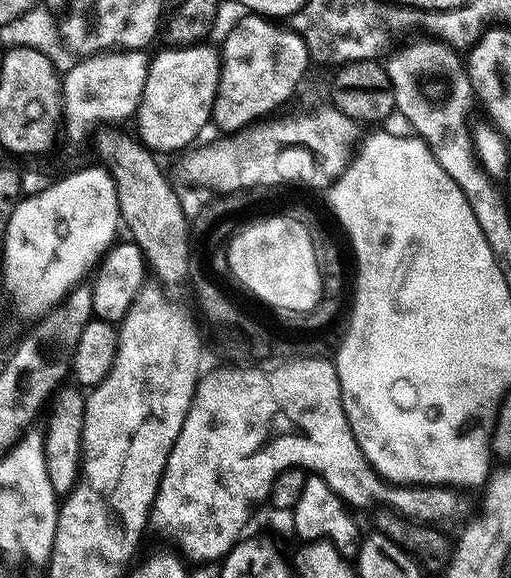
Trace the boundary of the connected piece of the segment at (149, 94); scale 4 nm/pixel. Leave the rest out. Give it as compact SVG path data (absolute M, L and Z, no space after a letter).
M204 42L193 48L164 47L163 52L150 57L145 90L141 94L133 124L139 127L138 139L152 152L182 153L200 139L198 136L202 134L203 127L212 123L211 111L219 85L221 52L218 47L210 48L209 45Z

